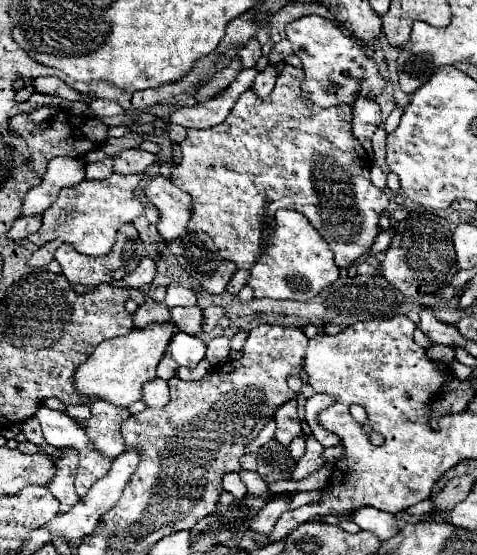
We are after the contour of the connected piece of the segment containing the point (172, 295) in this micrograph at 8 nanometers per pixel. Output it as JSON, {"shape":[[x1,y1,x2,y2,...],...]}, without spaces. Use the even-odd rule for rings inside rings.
{"shape":[[168,284,168,292,166,292,166,306,174,308,174,306,194,306,196,304,196,296,192,290,180,286,180,284]]}

